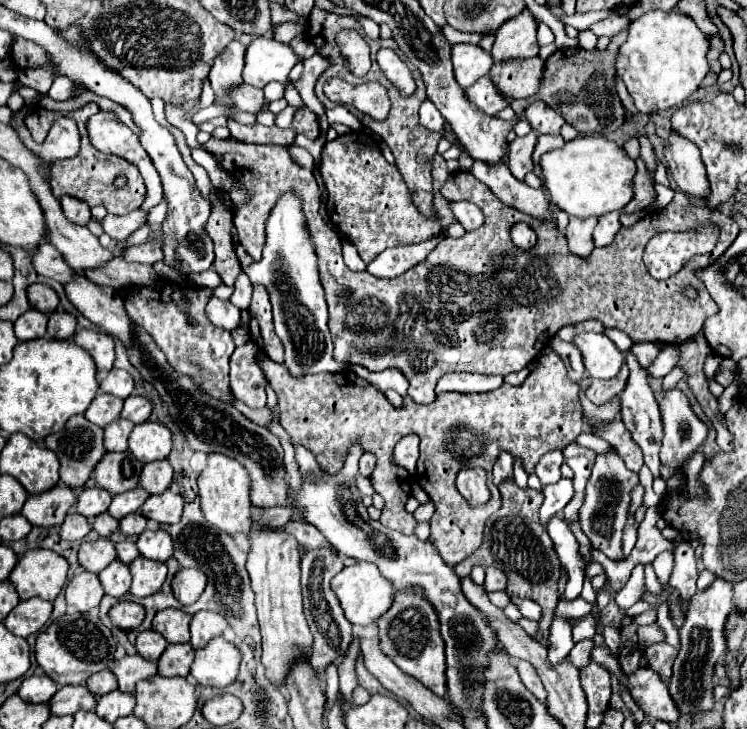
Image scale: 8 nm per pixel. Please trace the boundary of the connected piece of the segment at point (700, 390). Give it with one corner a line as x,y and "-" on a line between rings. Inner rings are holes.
693,336
691,340
685,340
679,344
679,360
677,366
685,372
689,388
693,392
693,398
701,404
705,416
715,426
716,443
721,450
731,450
731,434
725,426
725,418
719,414
717,398
711,396
707,388
707,378
703,374
703,362
705,356
711,352
707,340
703,336

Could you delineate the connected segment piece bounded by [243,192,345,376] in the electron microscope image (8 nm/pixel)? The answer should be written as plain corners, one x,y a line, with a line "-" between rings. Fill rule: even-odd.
287,192
279,198
267,220
263,258
243,268
243,272
253,284
263,284
271,296
275,334
285,346
285,366
291,376
307,376
325,370
337,370
335,366
345,366
333,360
333,342
327,328
327,304
315,258
315,248
309,240
309,230
301,212
301,200
293,192

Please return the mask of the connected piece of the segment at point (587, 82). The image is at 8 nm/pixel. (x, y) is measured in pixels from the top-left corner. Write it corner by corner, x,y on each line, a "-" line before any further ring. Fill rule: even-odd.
621,30
611,38
607,50
585,48
559,48
545,60
541,88
535,100
543,100
555,112
559,112
567,124
581,134
607,136
625,124
625,108
615,90
615,56
625,42
627,30

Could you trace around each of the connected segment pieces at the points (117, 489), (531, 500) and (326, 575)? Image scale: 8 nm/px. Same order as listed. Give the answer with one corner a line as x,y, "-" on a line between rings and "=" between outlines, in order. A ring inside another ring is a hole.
107,452
103,460
95,466
95,480
107,492
121,494
139,486
141,462
131,456
131,452
=
507,480
499,486
503,504
501,508
487,520
485,524
485,538
483,544
461,564
455,566
455,574
459,578
465,578
471,574
473,566
497,566
503,568
507,574
507,594
517,594
521,598
531,598
543,608
543,616
539,620
539,630
533,636
537,642
541,642
545,648
549,646
549,626
555,618
555,608
559,602
559,590
557,582
561,578
561,562
557,558
557,552
553,550
553,542
547,534
547,530
539,522
539,508
543,502
543,494
537,490
523,490
513,480
=
315,548
307,550
301,560
301,586
303,586
303,604
305,604
305,616
311,628
311,634
315,638
313,642
313,656
311,656
311,666
315,668
315,674
319,678
325,676
325,670
329,664
337,662
339,658
345,656
349,650
349,644
353,642
353,630
347,618
343,616
343,610
339,606
339,600
335,598
329,582
335,574
343,570
343,560
331,550
331,548

